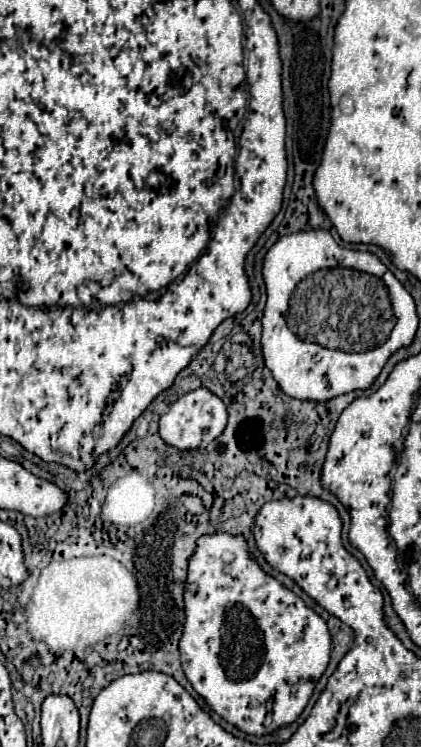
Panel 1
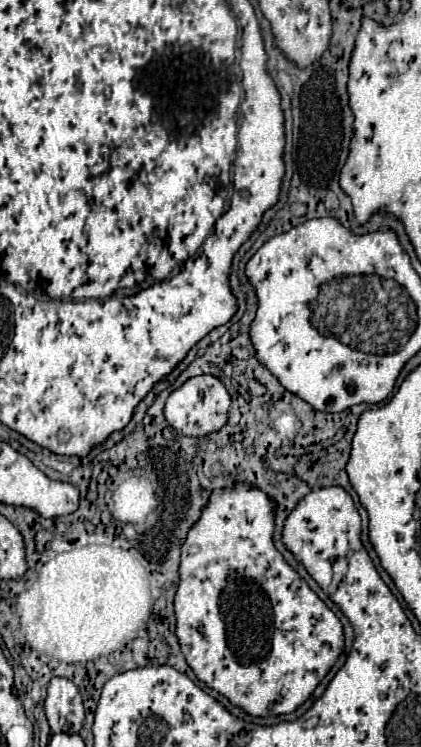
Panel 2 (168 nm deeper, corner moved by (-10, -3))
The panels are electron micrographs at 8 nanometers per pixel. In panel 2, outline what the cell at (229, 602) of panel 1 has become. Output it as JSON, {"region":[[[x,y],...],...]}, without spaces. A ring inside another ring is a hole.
{"region":[[[248,484],[212,492],[200,520],[182,546],[180,586],[174,598],[176,636],[196,678],[226,696],[250,716],[290,714],[304,704],[344,651],[343,626],[336,614],[288,566],[272,542],[274,502]]]}

